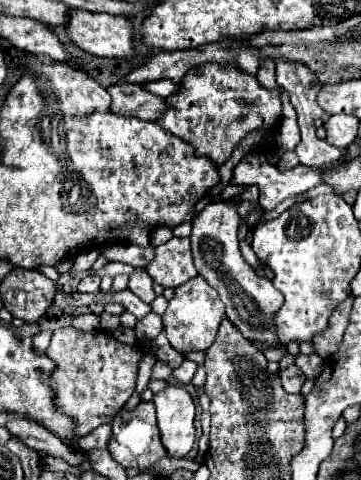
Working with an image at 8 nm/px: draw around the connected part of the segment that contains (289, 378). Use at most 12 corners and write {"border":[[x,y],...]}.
{"border":[[296,364],[280,370],[282,388],[300,394],[306,376]]}

